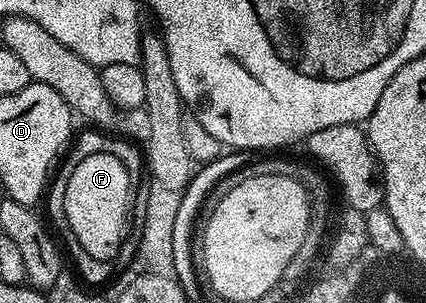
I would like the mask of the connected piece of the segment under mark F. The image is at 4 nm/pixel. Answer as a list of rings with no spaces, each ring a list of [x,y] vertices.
[[[94,154],[85,156],[77,168],[73,168],[73,176],[69,176],[69,184],[65,184],[65,216],[69,220],[69,228],[73,228],[73,236],[81,240],[81,248],[102,262],[111,262],[123,243],[123,236],[129,226],[129,207],[133,202],[131,190],[133,176],[125,168],[125,164],[112,154]]]

